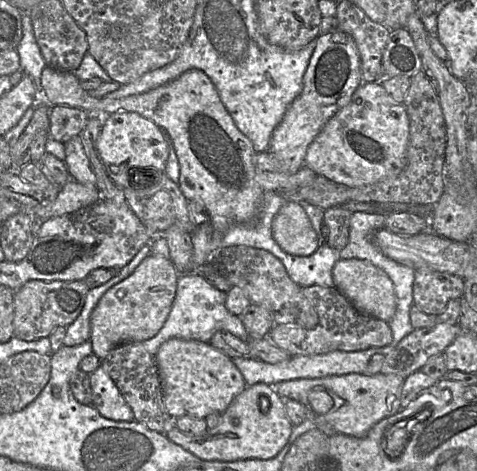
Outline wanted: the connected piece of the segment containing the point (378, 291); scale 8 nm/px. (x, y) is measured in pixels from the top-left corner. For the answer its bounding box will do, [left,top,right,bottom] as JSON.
[332,259,396,323]

